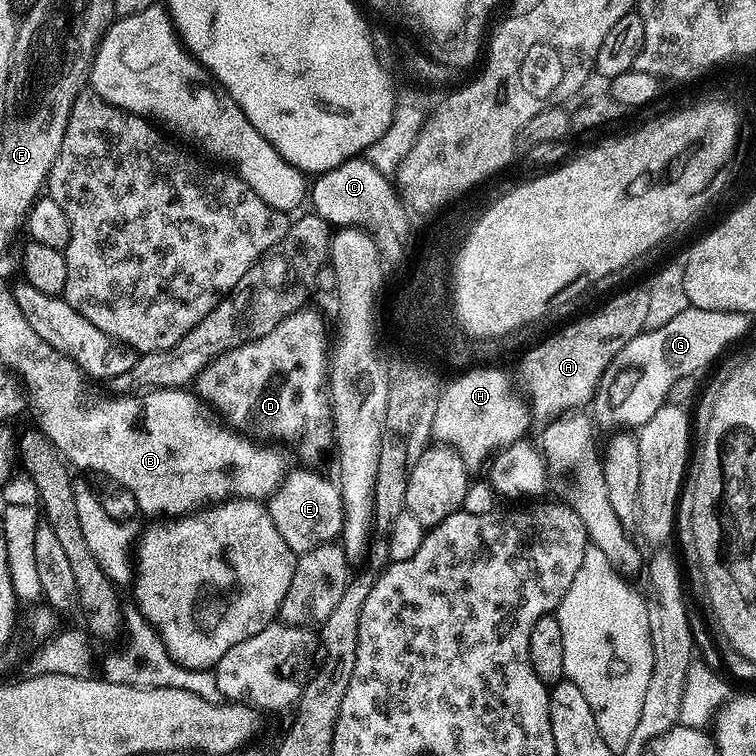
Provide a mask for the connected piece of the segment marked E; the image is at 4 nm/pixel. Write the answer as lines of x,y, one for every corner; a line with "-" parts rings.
289,471
266,507
274,526
278,526
278,534
282,534
286,546
297,554
333,543
344,530
344,502
340,489
316,472

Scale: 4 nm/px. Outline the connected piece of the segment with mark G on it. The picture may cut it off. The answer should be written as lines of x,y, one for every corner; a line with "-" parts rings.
688,307
658,329
649,328
640,332
606,366
596,388
594,420
604,428
639,430
662,405
669,403
668,395
683,376
700,374
707,364
712,364
731,344
736,344
748,332
747,312
725,312
719,307
702,310

